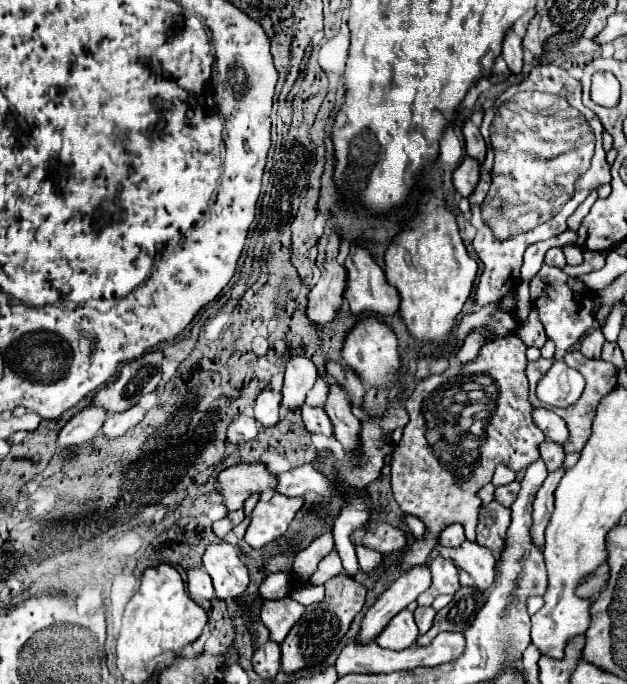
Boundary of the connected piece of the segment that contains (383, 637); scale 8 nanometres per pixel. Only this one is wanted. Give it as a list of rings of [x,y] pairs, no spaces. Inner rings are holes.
[[[401,610],[397,616],[391,618],[391,622],[385,626],[385,630],[373,642],[383,648],[389,648],[389,650],[405,650],[415,644],[417,636],[419,636],[419,632],[417,632],[413,614],[409,610]]]

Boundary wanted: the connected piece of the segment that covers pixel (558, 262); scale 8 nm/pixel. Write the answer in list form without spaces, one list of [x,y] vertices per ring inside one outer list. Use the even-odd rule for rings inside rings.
[[[551,248],[551,250],[547,250],[547,254],[545,254],[545,264],[549,264],[549,266],[557,266],[557,268],[563,268],[563,266],[565,266],[563,250],[561,250],[561,248]]]

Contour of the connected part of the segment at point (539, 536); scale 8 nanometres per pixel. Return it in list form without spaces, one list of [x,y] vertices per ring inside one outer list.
[[[557,468],[555,472],[549,472],[549,476],[545,478],[543,486],[539,488],[535,502],[533,502],[533,526],[531,526],[531,536],[533,542],[543,546],[545,540],[545,528],[549,524],[549,518],[553,514],[553,492],[557,488],[557,484],[561,482],[565,474],[565,468]]]

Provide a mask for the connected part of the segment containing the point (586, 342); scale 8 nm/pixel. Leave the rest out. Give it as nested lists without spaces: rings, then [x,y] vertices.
[[[593,328],[591,332],[587,332],[583,336],[583,342],[581,342],[581,352],[589,358],[599,358],[601,356],[601,348],[603,348],[603,342],[605,342],[605,336],[599,328]]]

